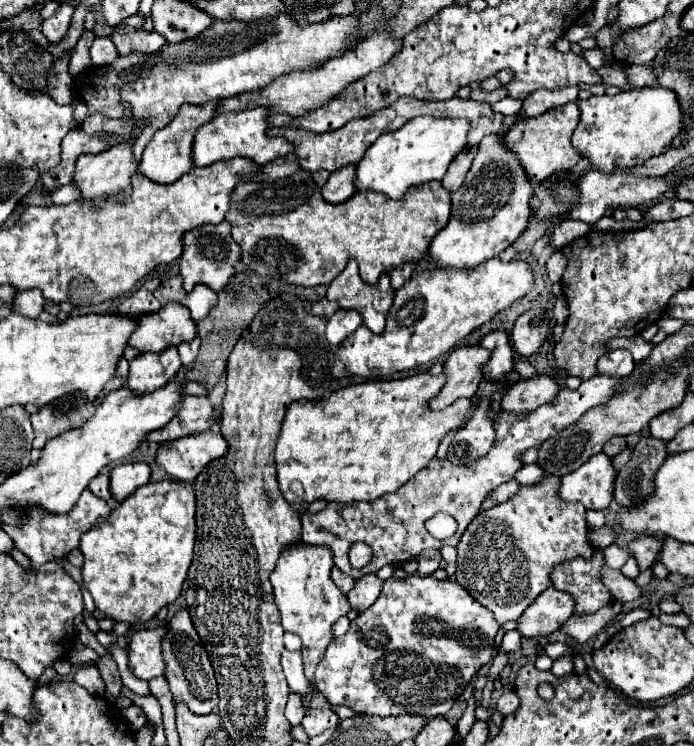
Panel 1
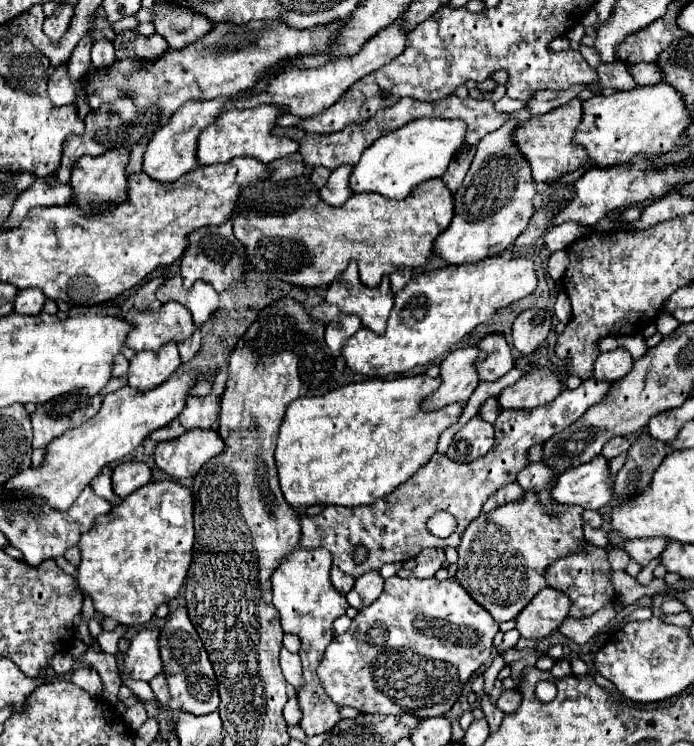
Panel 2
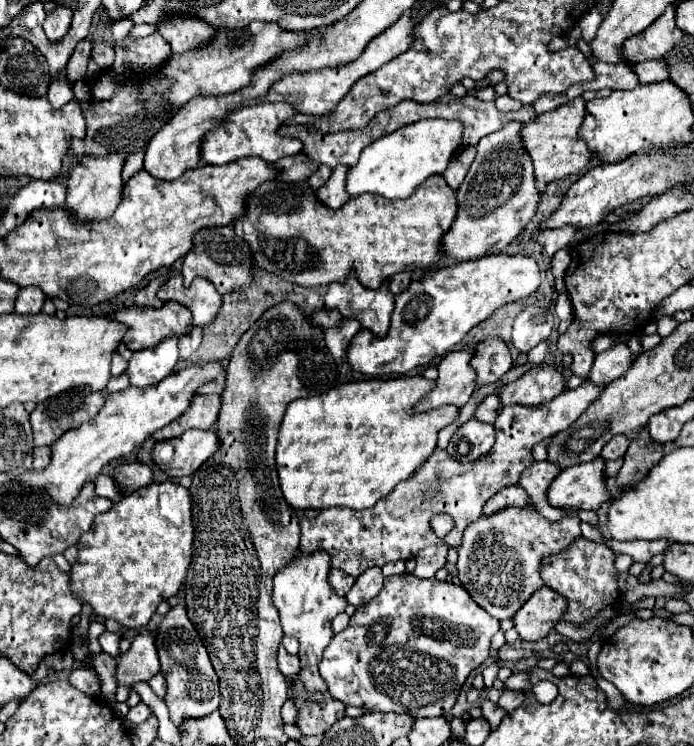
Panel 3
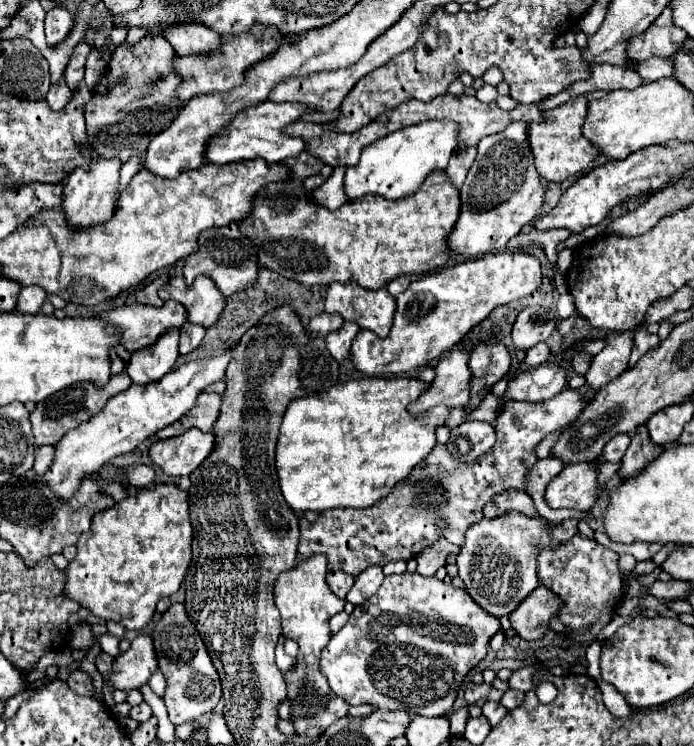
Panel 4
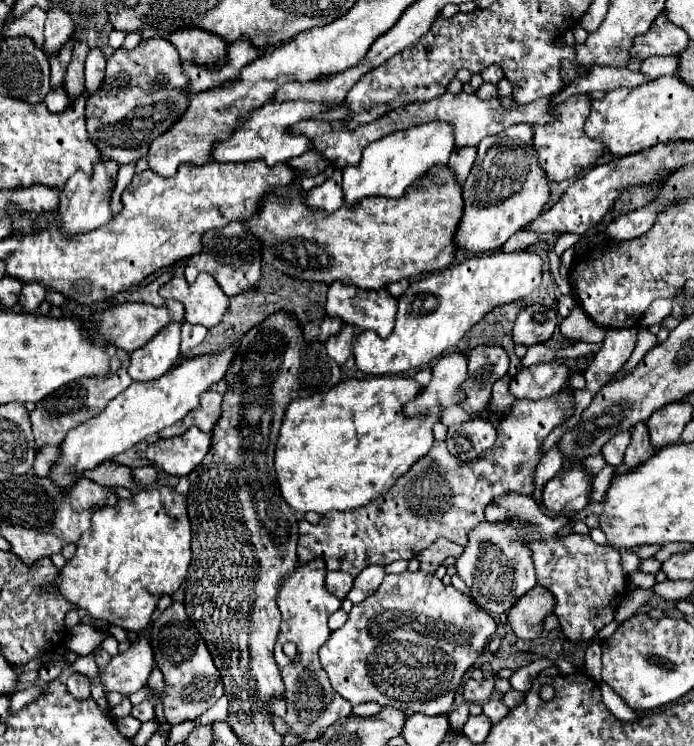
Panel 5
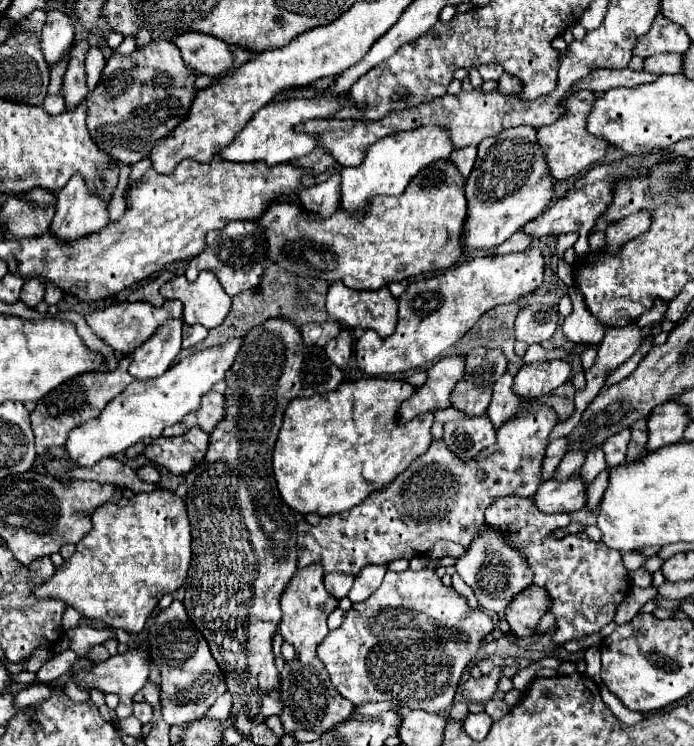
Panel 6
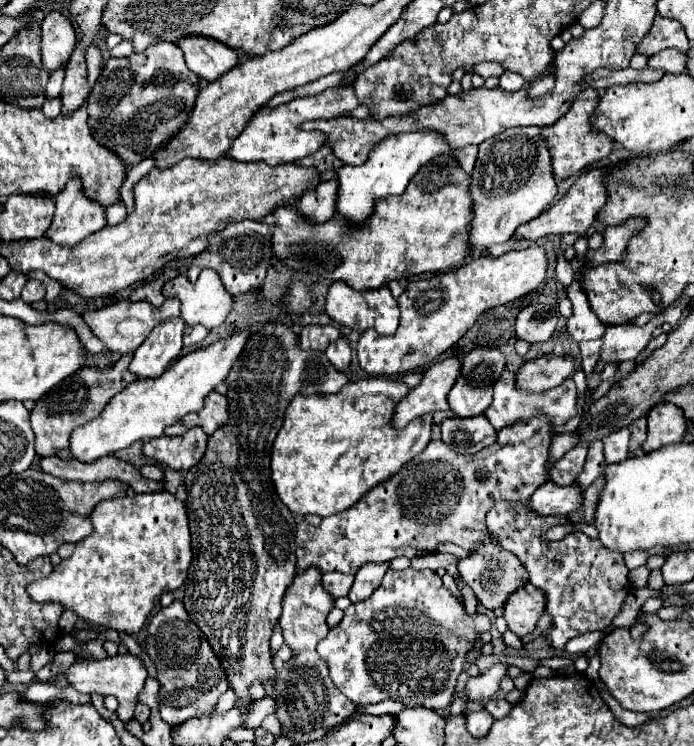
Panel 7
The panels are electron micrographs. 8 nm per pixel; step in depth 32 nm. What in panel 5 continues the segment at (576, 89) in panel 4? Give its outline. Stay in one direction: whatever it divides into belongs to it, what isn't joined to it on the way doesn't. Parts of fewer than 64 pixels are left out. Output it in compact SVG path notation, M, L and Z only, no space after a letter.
M592 66L588 76L572 82L568 88L564 88L562 94L554 96L550 100L550 106L558 106L560 102L564 102L568 96L574 94L582 94L582 92L594 92L594 90L616 90L616 88L636 88L640 84L648 82L646 76L642 76L640 72L632 72L628 68L614 68L614 66Z

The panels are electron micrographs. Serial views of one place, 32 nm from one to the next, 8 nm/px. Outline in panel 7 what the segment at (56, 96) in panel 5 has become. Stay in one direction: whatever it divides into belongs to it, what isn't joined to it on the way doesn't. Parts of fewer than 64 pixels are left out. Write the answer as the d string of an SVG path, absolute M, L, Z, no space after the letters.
M46 98L46 102L42 104L42 110L48 118L56 118L62 112L62 100L60 98Z

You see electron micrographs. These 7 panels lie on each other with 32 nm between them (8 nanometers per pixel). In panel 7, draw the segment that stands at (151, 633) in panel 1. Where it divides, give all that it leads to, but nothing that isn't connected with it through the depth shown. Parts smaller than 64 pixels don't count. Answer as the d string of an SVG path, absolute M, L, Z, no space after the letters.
M124 654L124 656L114 656L114 658L106 658L106 660L88 660L88 658L76 658L76 662L64 672L68 684L72 684L76 690L84 692L84 694L92 694L92 692L98 692L102 696L116 696L118 698L118 718L122 722L130 720L134 716L134 706L136 706L136 696L138 692L142 690L146 678L148 678L148 672L146 672L146 666L142 664L142 660L134 654Z

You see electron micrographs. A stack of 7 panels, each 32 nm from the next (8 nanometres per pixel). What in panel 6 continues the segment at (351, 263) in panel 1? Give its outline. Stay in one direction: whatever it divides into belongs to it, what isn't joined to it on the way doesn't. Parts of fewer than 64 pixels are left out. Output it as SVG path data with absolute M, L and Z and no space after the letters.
M340 282L330 284L328 288L328 298L326 298L326 312L330 314L332 320L340 322L342 326L348 328L362 328L362 330L376 330L378 336L386 338L394 332L396 328L396 314L398 314L398 300L390 294L388 288L380 290L354 290L348 288Z

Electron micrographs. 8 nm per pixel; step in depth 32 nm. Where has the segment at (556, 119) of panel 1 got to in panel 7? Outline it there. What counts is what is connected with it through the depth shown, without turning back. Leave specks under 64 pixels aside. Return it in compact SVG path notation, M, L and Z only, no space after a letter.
M584 88L580 90L580 94L572 100L570 110L552 126L544 126L542 128L542 138L550 150L550 158L552 158L552 172L556 180L564 180L568 176L578 174L580 170L584 170L586 166L606 158L610 154L610 150L614 148L612 140L608 140L608 136L600 136L600 132L592 132L588 128L590 124L590 116L596 108L596 100L598 100L598 92L592 88Z

